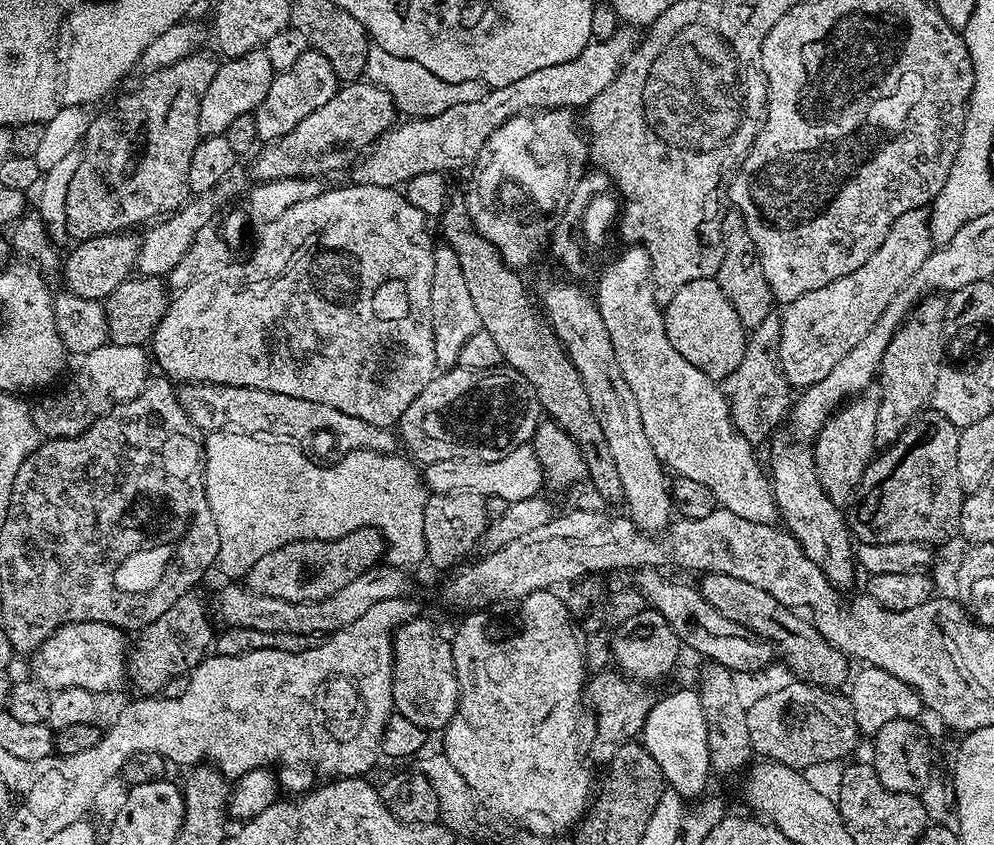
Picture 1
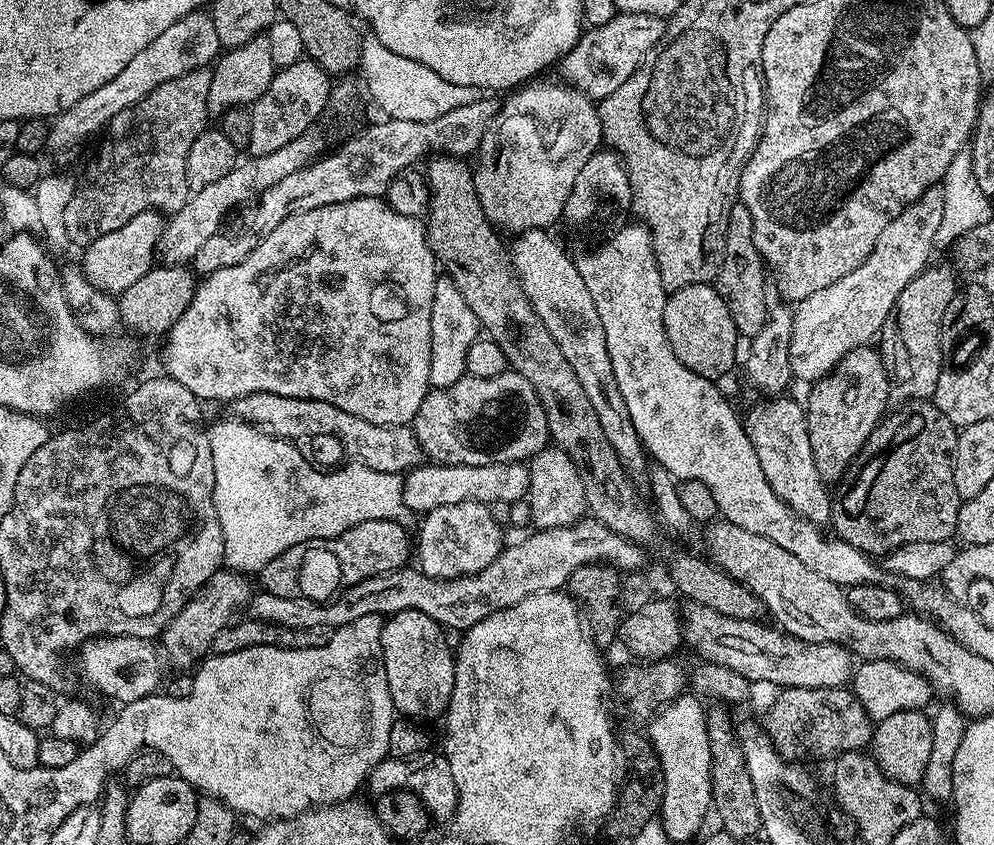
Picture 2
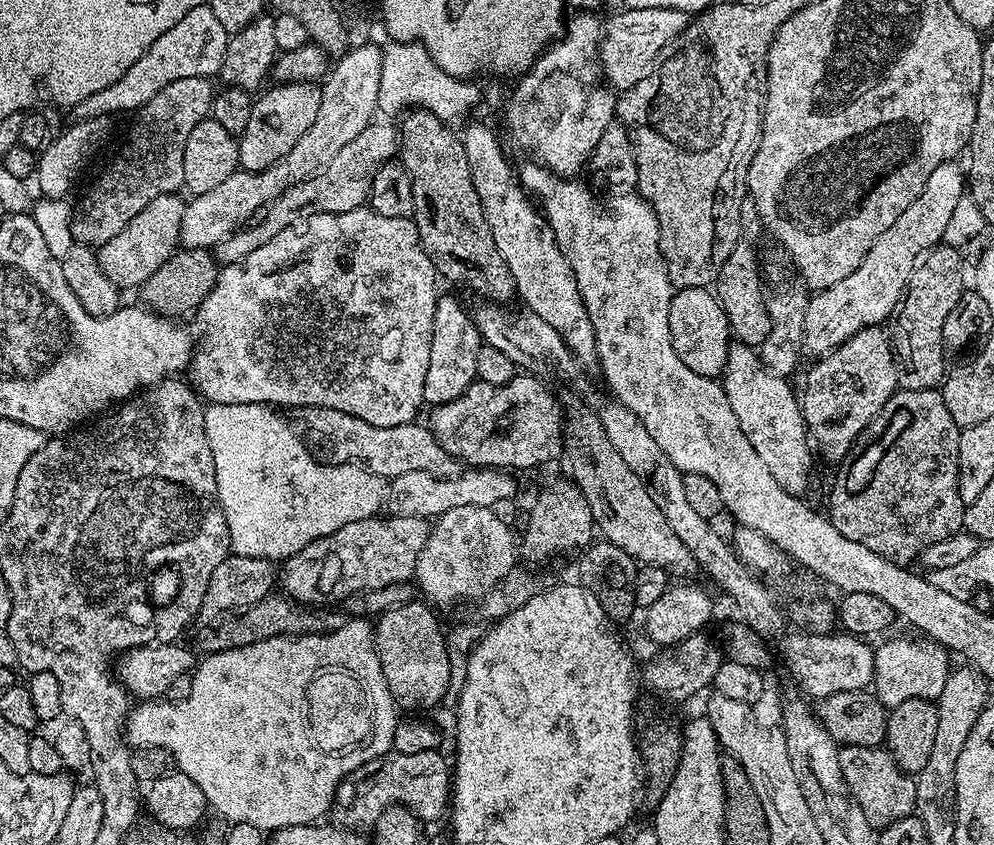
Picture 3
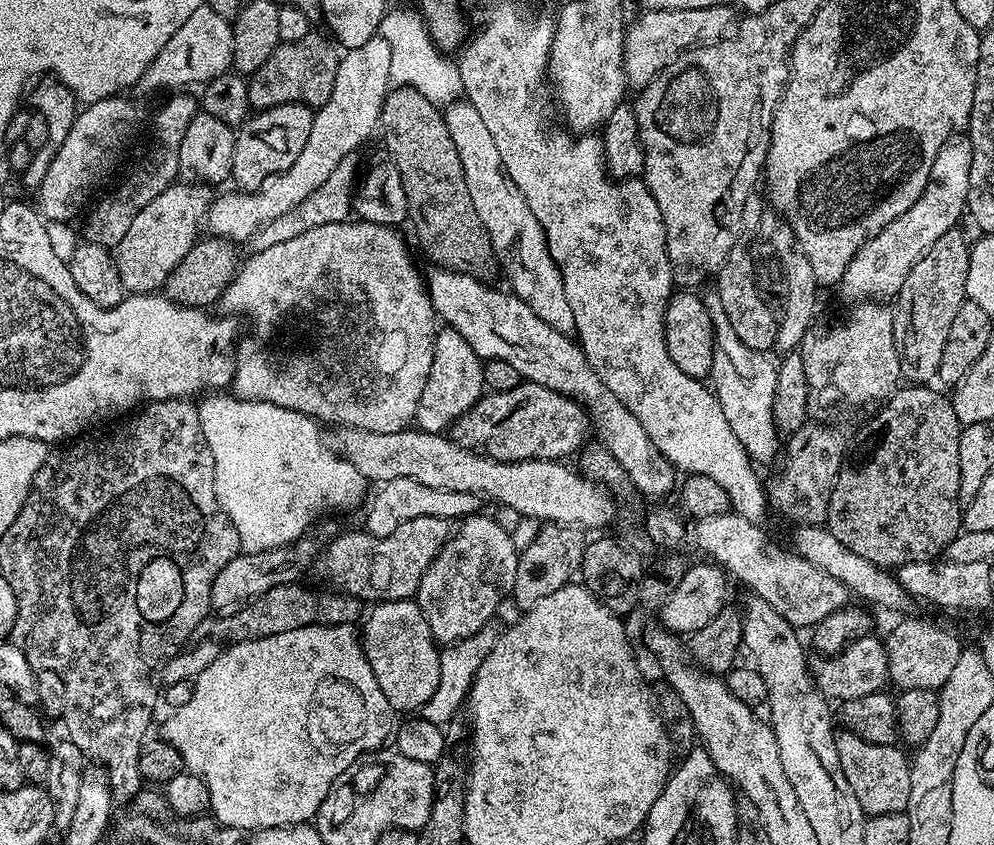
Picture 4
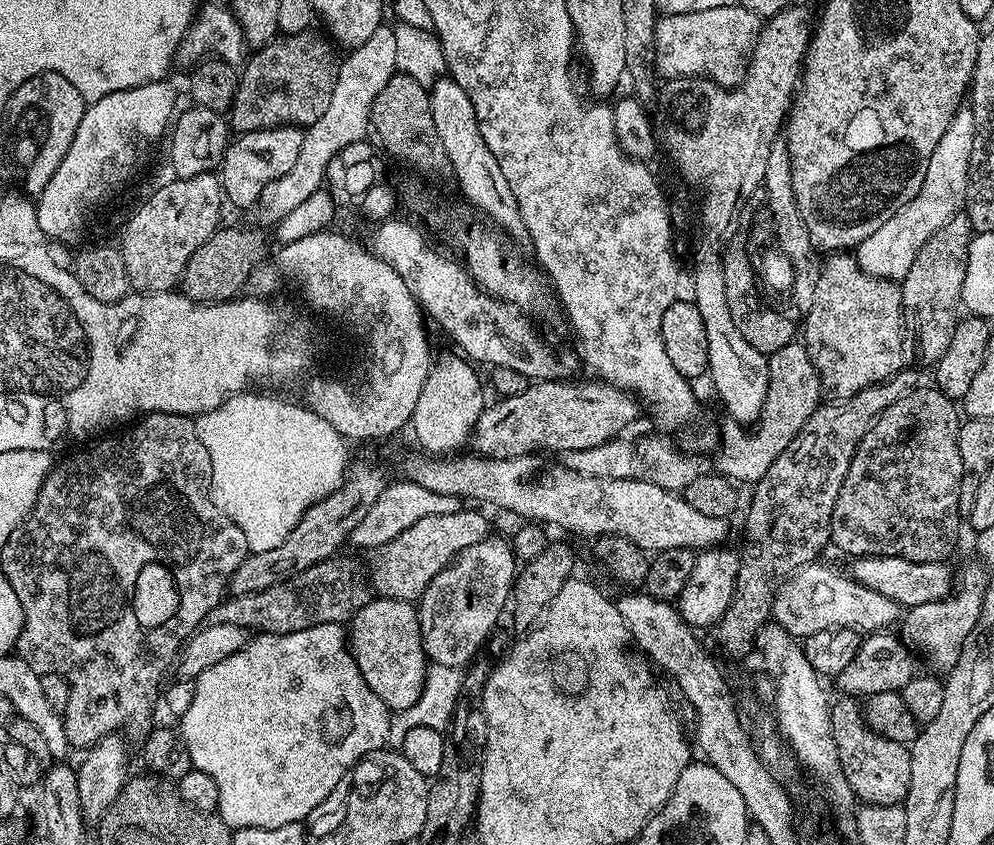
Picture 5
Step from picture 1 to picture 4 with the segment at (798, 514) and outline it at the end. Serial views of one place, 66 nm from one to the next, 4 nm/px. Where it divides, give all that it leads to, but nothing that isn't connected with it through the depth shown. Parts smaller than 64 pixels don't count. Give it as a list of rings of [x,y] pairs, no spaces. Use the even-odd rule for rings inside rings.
[[[708,290],[703,293],[704,305],[712,319],[714,326],[714,362],[712,363],[711,379],[716,379],[714,391],[718,402],[722,406],[722,414],[726,414],[726,422],[730,422],[730,428],[740,442],[744,444],[744,449],[752,457],[757,465],[768,464],[772,459],[777,459],[778,453],[782,448],[782,440],[776,437],[778,427],[775,420],[775,394],[778,386],[777,361],[771,360],[768,352],[750,350],[738,334],[734,334],[734,326],[730,326],[730,318],[726,318],[726,310],[722,310],[722,302],[718,298],[715,290]]]

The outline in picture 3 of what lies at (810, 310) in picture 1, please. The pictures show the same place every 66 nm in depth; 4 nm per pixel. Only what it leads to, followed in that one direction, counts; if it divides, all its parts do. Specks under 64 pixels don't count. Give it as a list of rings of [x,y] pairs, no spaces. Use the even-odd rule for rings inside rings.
[[[949,162],[938,166],[938,170],[934,170],[934,174],[930,174],[926,186],[922,186],[922,194],[918,194],[918,198],[914,198],[914,202],[910,202],[910,206],[906,206],[906,210],[902,210],[902,214],[898,214],[894,226],[890,226],[890,230],[886,230],[886,234],[882,234],[882,238],[878,238],[878,242],[874,242],[874,246],[870,246],[866,258],[858,266],[858,270],[854,270],[854,274],[850,274],[850,278],[842,278],[842,282],[817,291],[809,299],[806,306],[803,347],[803,351],[807,355],[809,352],[812,358],[824,356],[833,348],[839,348],[842,342],[846,342],[861,328],[874,328],[883,325],[885,323],[883,320],[887,321],[895,313],[900,303],[900,297],[904,295],[904,288],[908,285],[910,274],[920,263],[922,257],[943,241],[944,231],[950,222],[950,217],[954,215],[955,207],[958,206],[960,200],[965,199],[966,172],[965,169],[963,172],[958,165],[959,163]]]

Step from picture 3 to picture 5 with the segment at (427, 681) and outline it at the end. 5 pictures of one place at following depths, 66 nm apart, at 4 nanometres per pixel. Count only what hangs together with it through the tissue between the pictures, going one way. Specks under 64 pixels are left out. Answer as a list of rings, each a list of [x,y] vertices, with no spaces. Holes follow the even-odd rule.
[[[373,598],[352,616],[347,634],[352,657],[362,678],[366,678],[366,686],[370,686],[393,713],[414,706],[422,694],[430,667],[422,646],[417,605],[406,600]]]

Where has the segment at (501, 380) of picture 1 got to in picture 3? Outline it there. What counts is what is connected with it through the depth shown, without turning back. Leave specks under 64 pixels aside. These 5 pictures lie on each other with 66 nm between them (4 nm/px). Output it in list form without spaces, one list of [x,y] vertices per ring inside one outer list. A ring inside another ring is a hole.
[[[518,374],[502,386],[471,384],[454,402],[431,409],[434,438],[446,454],[476,468],[540,468],[551,460],[559,461],[564,450],[562,404],[540,380],[532,374]]]

